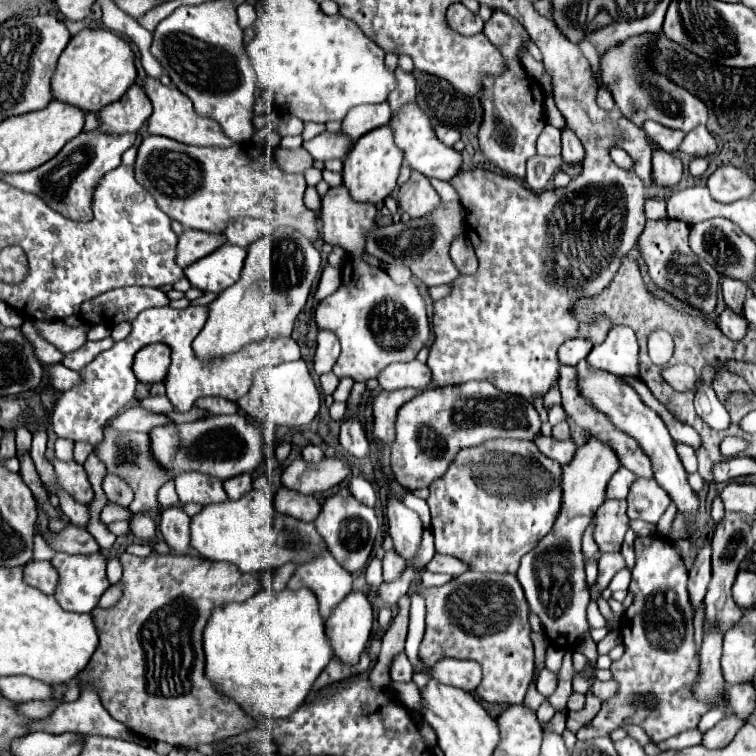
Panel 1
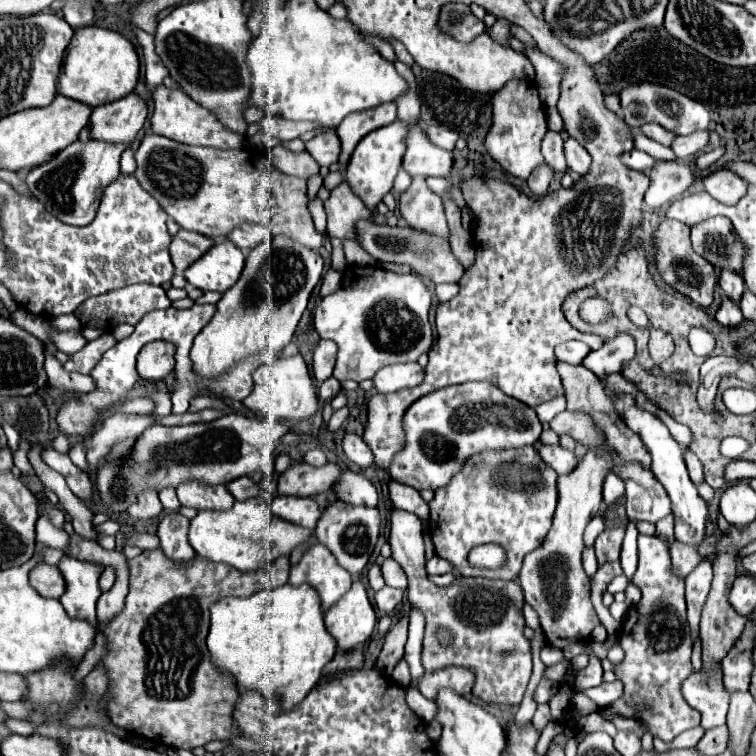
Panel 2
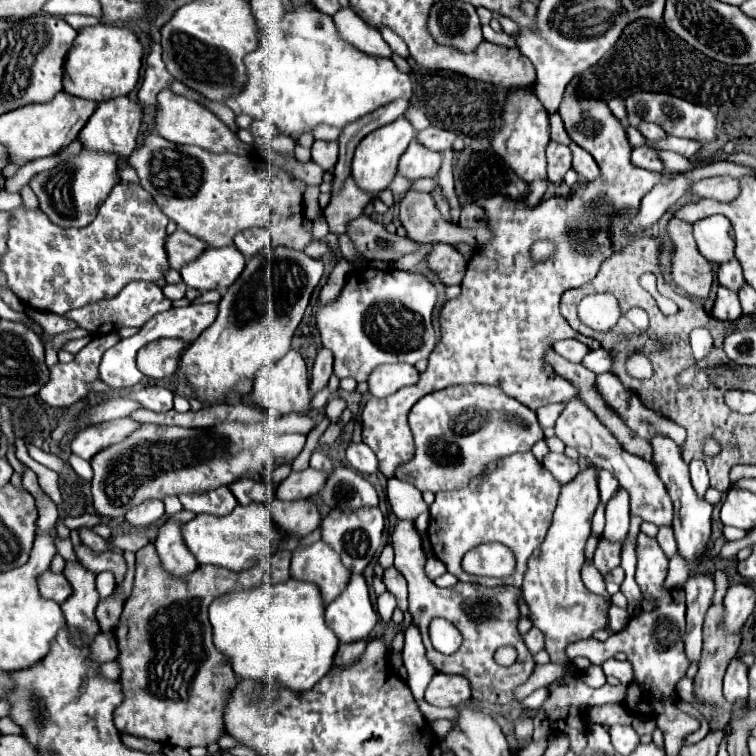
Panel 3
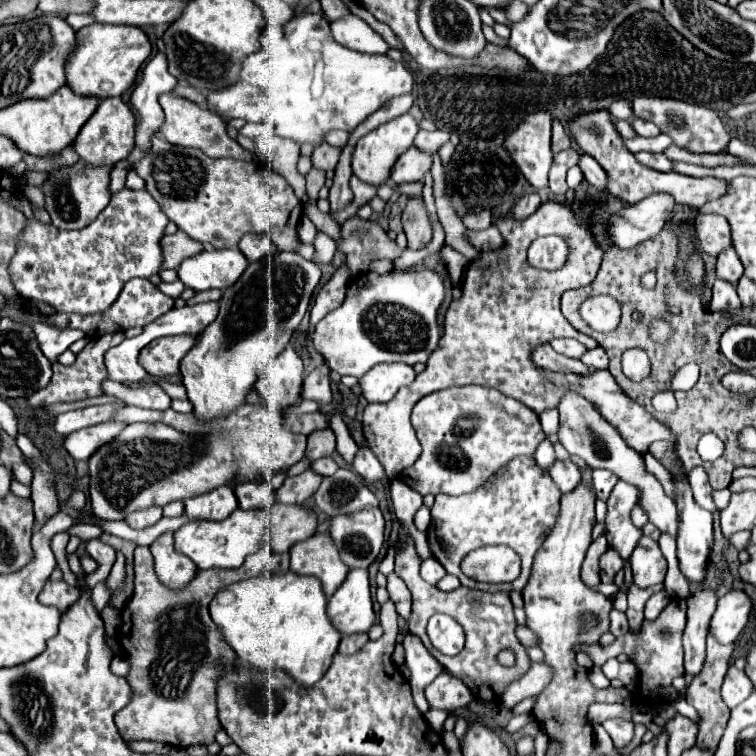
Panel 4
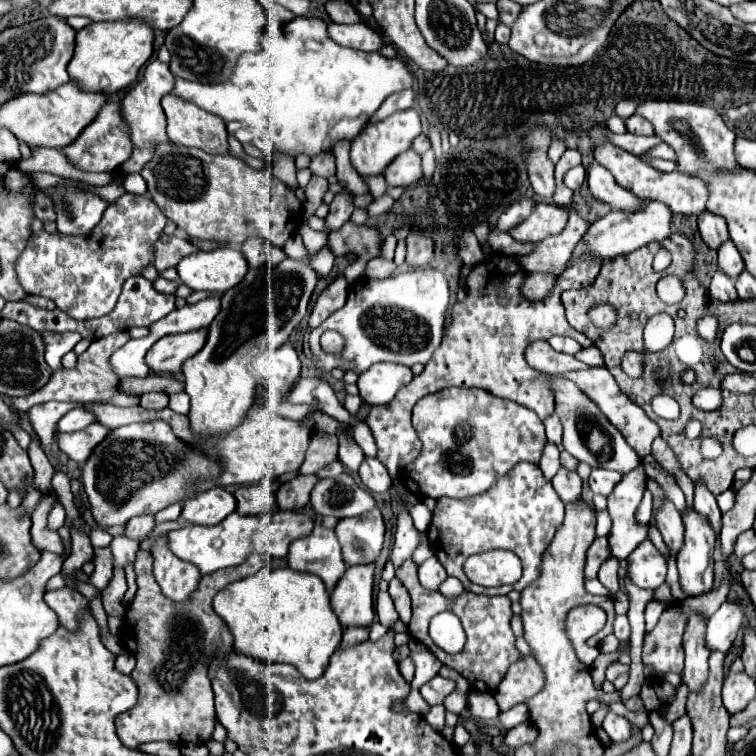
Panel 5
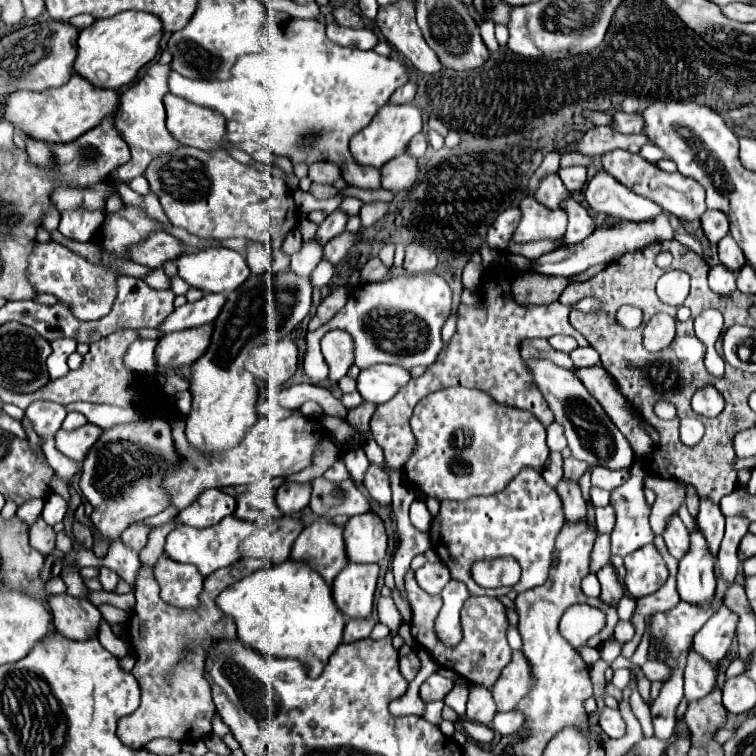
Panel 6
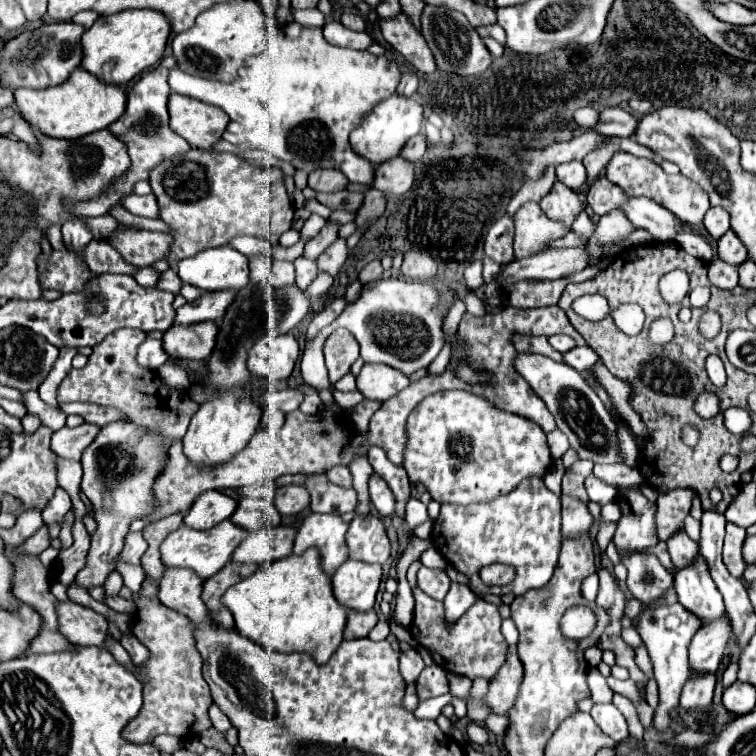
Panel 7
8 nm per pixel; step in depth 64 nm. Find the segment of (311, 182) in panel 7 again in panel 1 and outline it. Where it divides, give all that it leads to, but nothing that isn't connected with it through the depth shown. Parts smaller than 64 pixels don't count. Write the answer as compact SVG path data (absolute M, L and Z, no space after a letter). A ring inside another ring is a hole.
M328 132L314 136L312 140L304 142L304 148L312 154L312 158L324 162L328 158L344 158L352 148L352 140L344 136L344 132Z

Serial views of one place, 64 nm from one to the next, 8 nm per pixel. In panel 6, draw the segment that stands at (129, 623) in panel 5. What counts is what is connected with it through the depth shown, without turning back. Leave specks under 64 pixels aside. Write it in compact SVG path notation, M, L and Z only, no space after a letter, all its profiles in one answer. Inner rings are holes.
M140 564L136 576L136 606L126 622L126 638L136 650L136 666L132 670L140 684L142 698L136 712L124 716L118 722L118 738L130 748L144 748L154 738L202 740L212 732L214 702L210 684L204 678L206 654L216 640L234 640L236 626L216 606L216 596L234 580L230 568L220 568L204 580L200 594L200 608L182 610L164 604L160 598L160 586L152 574L152 568Z

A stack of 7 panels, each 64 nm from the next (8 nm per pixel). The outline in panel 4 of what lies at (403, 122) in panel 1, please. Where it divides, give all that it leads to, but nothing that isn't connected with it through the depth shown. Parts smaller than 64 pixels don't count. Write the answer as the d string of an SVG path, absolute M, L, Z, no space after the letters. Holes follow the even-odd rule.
M408 148L392 168L390 182L418 182L432 168L432 154L420 152L418 148Z

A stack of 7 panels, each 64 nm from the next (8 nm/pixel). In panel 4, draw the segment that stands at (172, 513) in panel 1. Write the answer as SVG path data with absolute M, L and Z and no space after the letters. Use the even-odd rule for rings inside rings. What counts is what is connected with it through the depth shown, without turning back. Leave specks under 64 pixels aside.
M164 532L150 550L156 560L156 574L168 588L184 588L192 576L196 576L196 564L188 560L188 556L176 552L174 532Z

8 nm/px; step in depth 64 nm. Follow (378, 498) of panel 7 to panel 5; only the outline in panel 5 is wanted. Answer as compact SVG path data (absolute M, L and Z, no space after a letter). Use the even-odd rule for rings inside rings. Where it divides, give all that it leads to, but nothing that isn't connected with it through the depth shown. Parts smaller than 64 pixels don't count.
M364 458L364 462L360 464L358 476L362 478L362 484L374 492L374 494L384 494L390 490L392 480L388 476L388 470L384 468L384 464L380 464L376 458Z

